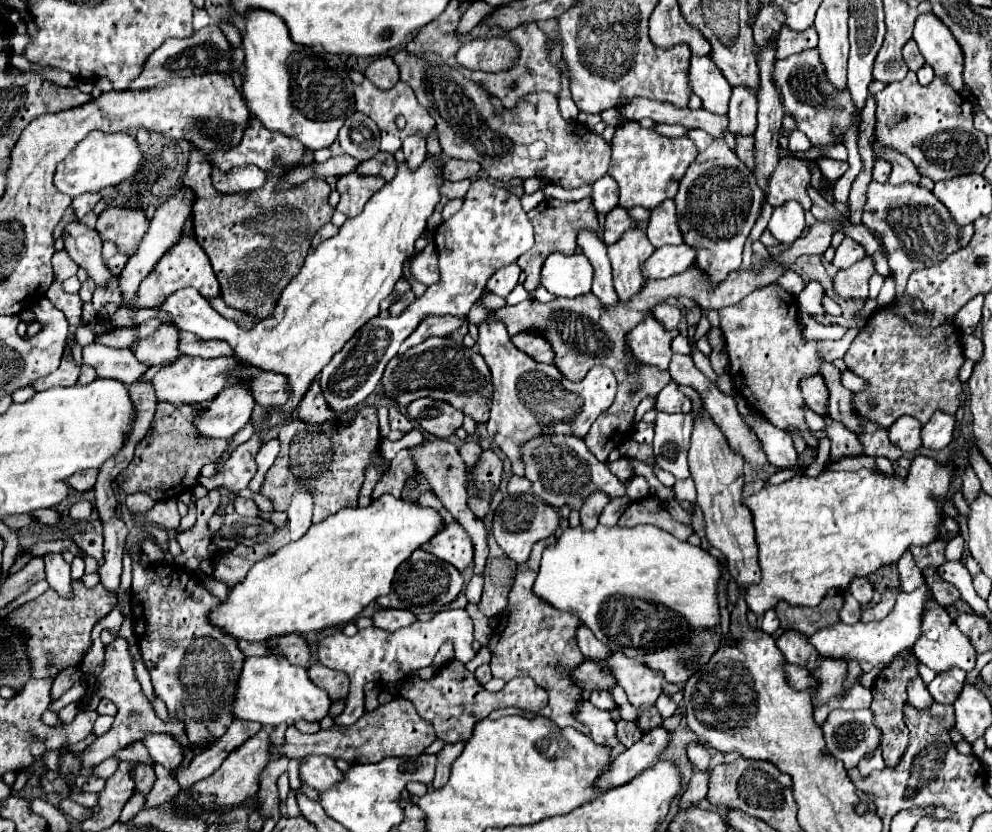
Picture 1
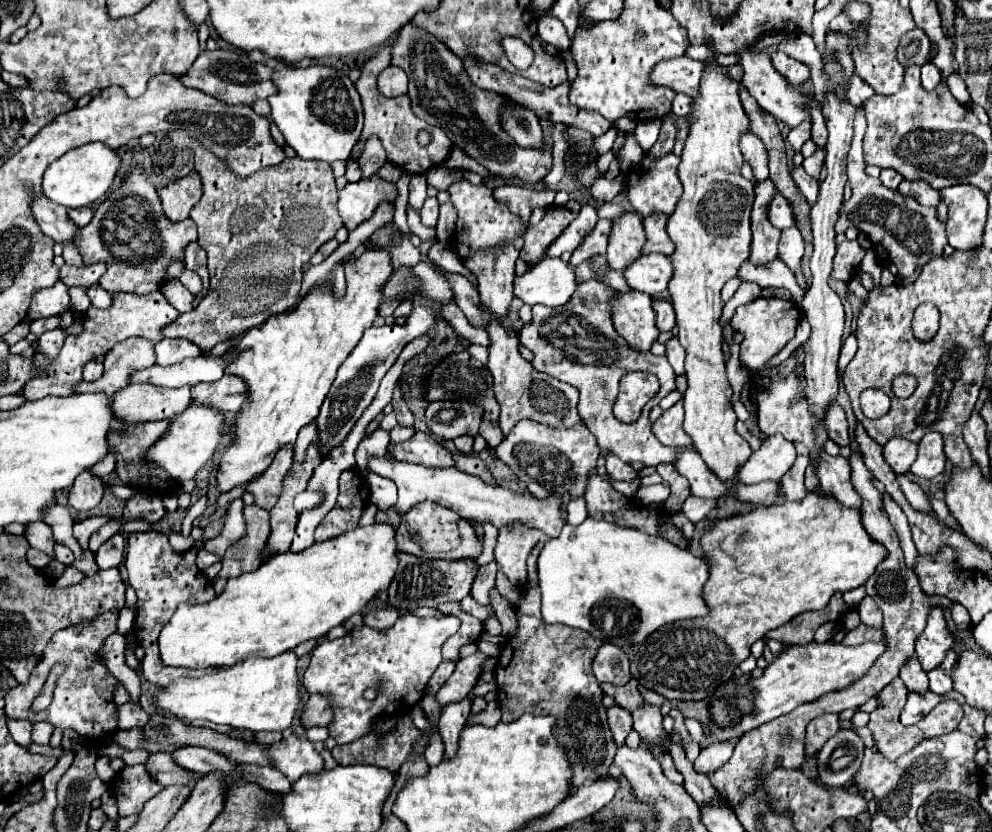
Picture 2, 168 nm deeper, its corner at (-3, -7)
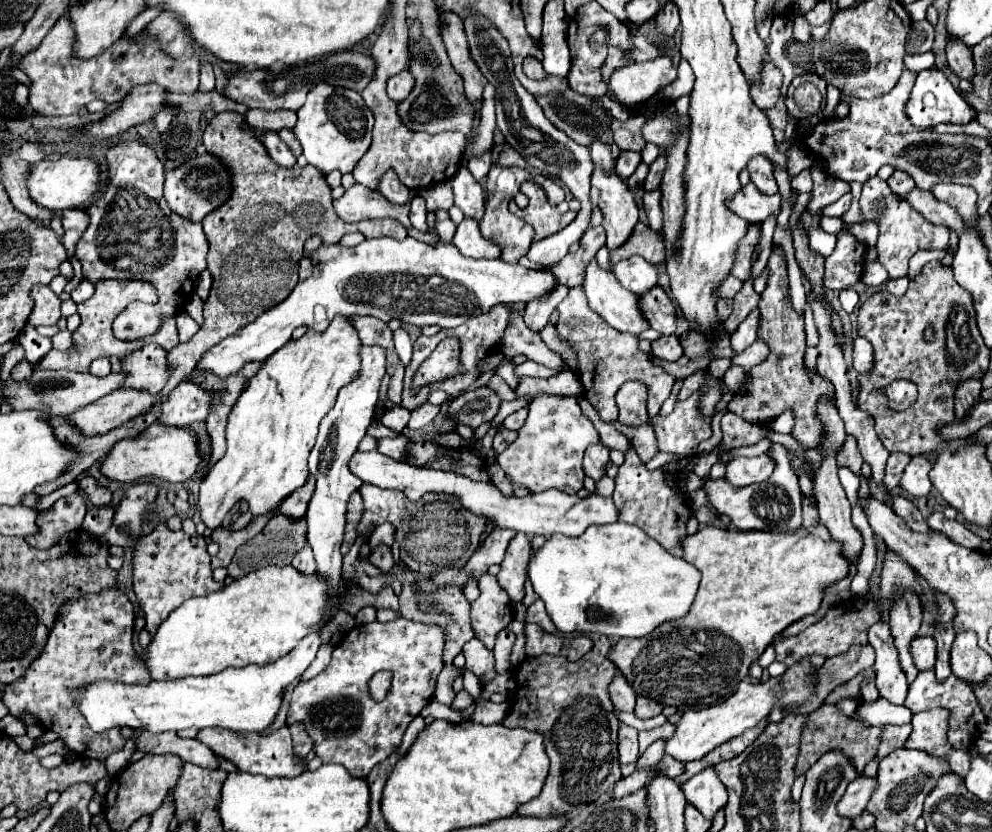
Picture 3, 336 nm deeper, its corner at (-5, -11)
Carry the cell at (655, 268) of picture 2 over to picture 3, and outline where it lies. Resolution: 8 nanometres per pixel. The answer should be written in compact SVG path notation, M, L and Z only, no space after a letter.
M630 257L614 265L616 279L620 285L636 295L644 295L652 287L658 285L658 269L656 265L644 261L642 257Z

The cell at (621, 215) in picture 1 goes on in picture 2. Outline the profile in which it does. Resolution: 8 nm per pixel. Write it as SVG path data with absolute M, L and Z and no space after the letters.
M600 219L596 223L596 227L592 229L592 233L588 233L582 241L582 245L578 245L578 249L572 253L570 257L570 265L580 265L584 259L592 257L592 255L604 255L606 253L606 243L608 243L608 233L612 229L612 221L608 219Z

